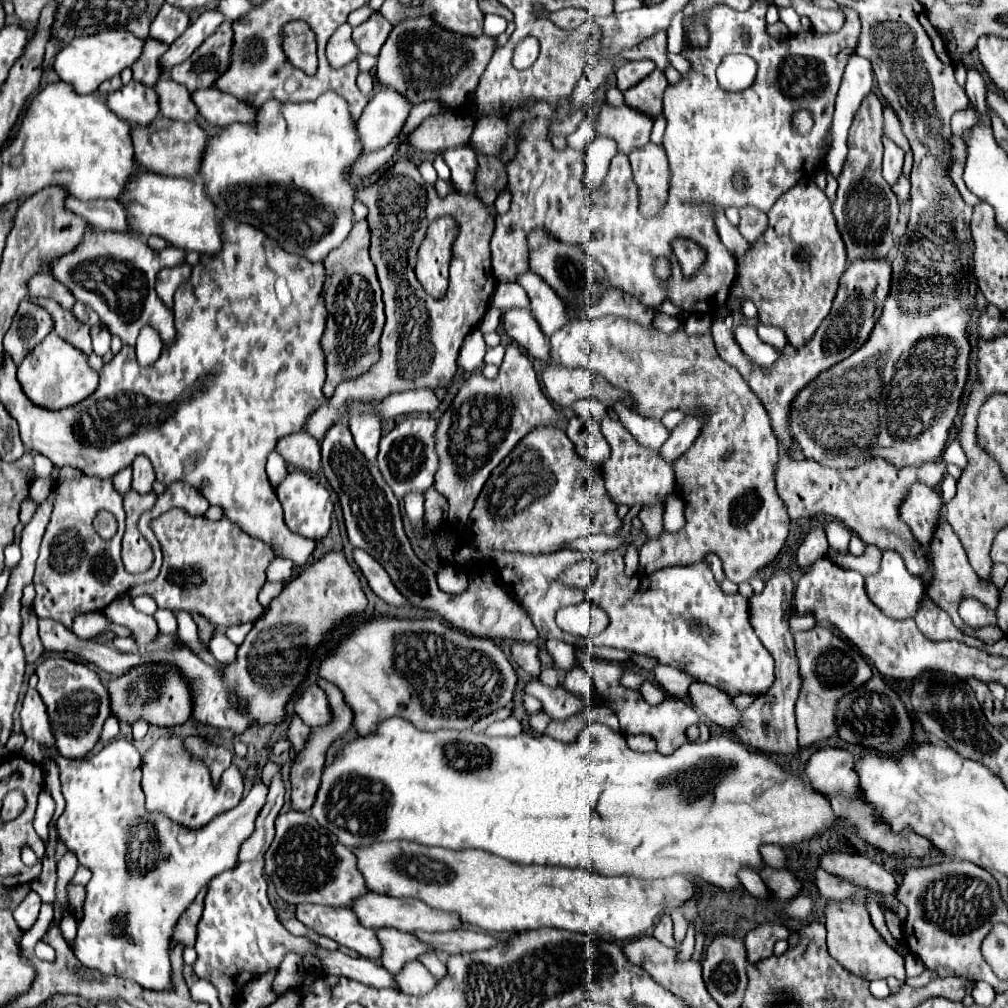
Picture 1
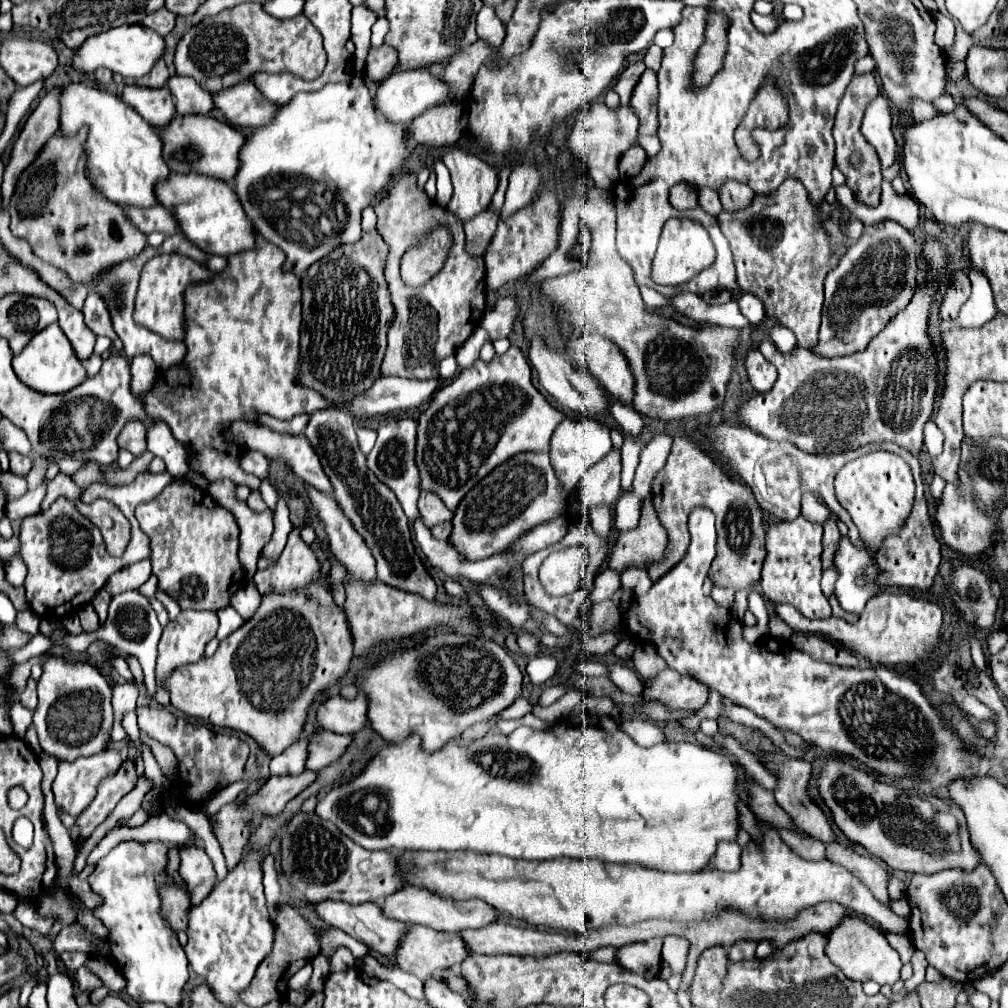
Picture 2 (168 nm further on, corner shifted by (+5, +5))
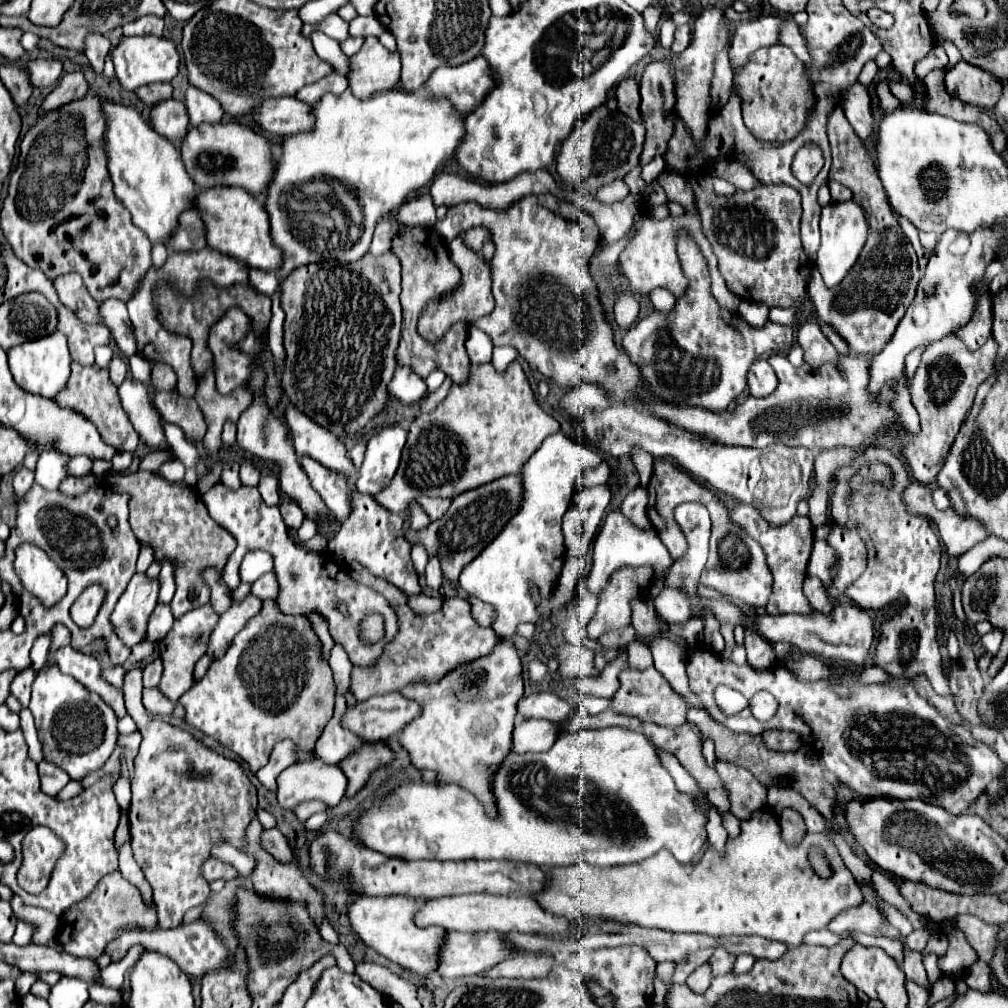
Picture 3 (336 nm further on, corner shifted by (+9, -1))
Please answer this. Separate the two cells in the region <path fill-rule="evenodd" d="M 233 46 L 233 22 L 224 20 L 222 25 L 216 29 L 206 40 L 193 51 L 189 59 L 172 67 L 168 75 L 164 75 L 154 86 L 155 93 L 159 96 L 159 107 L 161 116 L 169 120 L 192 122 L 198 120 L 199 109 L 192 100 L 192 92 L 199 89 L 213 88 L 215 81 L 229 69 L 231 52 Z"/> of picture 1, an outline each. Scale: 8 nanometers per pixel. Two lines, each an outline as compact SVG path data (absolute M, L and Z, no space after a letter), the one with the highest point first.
M224 20L189 59L172 67L168 76L191 92L213 88L215 81L229 69L233 46L233 22Z
M164 75L157 81L154 90L159 96L161 116L182 122L192 122L200 118L199 109L192 100L192 92L185 85L176 83L171 77Z

